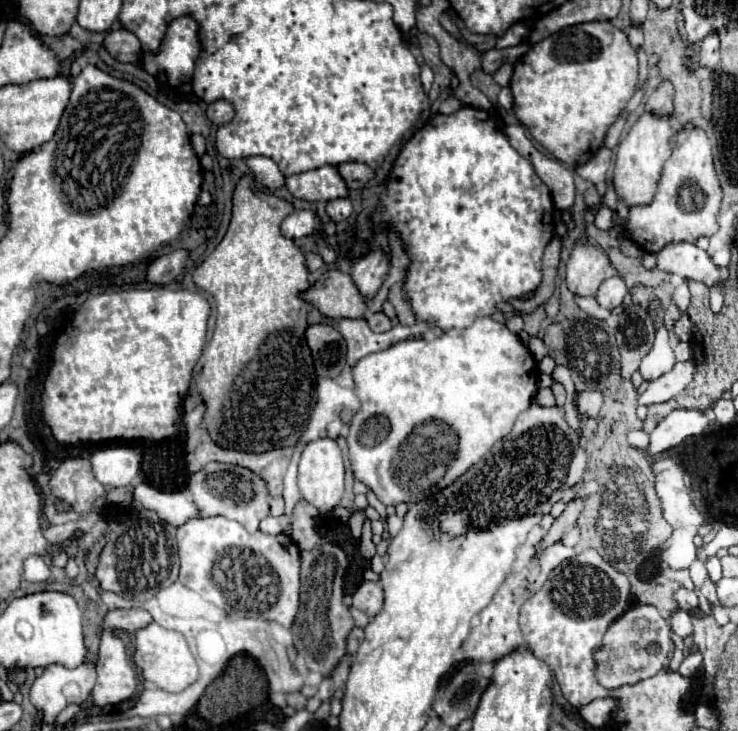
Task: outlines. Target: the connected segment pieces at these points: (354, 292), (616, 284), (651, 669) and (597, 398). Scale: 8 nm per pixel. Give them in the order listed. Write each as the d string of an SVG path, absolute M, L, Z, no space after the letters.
M339 270L325 272L303 292L303 298L329 318L363 318L369 308L369 300L357 290L353 278Z
M613 276L613 278L609 278L607 282L603 282L603 286L599 288L597 302L599 302L603 308L613 310L613 308L621 306L623 298L627 296L627 292L629 292L629 288L627 288L625 280L623 280L621 276Z
M655 606L629 608L621 618L617 618L611 624L611 628L605 634L603 646L599 650L595 650L595 660L597 660L597 666L599 666L599 670L597 670L599 684L603 684L605 688L617 688L617 686L623 686L623 684L635 684L639 680L651 678L669 660L669 650L671 650L671 630L669 630L669 624L667 624L665 616Z
M597 390L579 392L579 414L595 418L603 406L603 394Z

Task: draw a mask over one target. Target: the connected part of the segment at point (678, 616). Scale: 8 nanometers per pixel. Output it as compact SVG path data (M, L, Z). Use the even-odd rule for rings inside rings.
M673 610L673 612L669 614L669 624L671 624L673 632L675 632L677 636L681 636L681 638L685 638L685 636L689 636L689 634L693 632L691 616L689 616L689 612L685 612L685 610Z

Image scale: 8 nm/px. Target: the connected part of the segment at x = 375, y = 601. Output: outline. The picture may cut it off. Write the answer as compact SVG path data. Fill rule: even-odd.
M363 582L353 594L353 606L363 610L369 618L379 614L383 608L383 588L377 582Z

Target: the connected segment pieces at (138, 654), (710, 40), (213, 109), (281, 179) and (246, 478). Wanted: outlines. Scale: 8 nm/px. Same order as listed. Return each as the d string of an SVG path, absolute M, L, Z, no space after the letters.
M151 624L135 632L135 664L143 670L143 678L157 684L167 692L183 692L187 686L197 682L199 664L183 634L163 628L165 624Z
M709 34L701 46L699 52L699 64L701 68L707 68L709 74L715 74L719 70L719 38L715 34Z
M215 100L213 104L207 106L207 118L209 118L213 124L217 124L217 126L227 124L233 116L235 116L235 110L233 110L233 106L231 106L229 102L225 102L225 100Z
M253 156L253 158L245 158L245 162L261 186L265 186L269 190L277 190L277 188L285 186L285 176L271 158Z
M209 462L203 470L199 470L197 474L191 476L189 494L191 494L193 502L197 504L199 518L225 516L229 520L237 520L239 524L243 524L247 528L247 532L255 532L259 522L269 516L267 482L243 466Z

